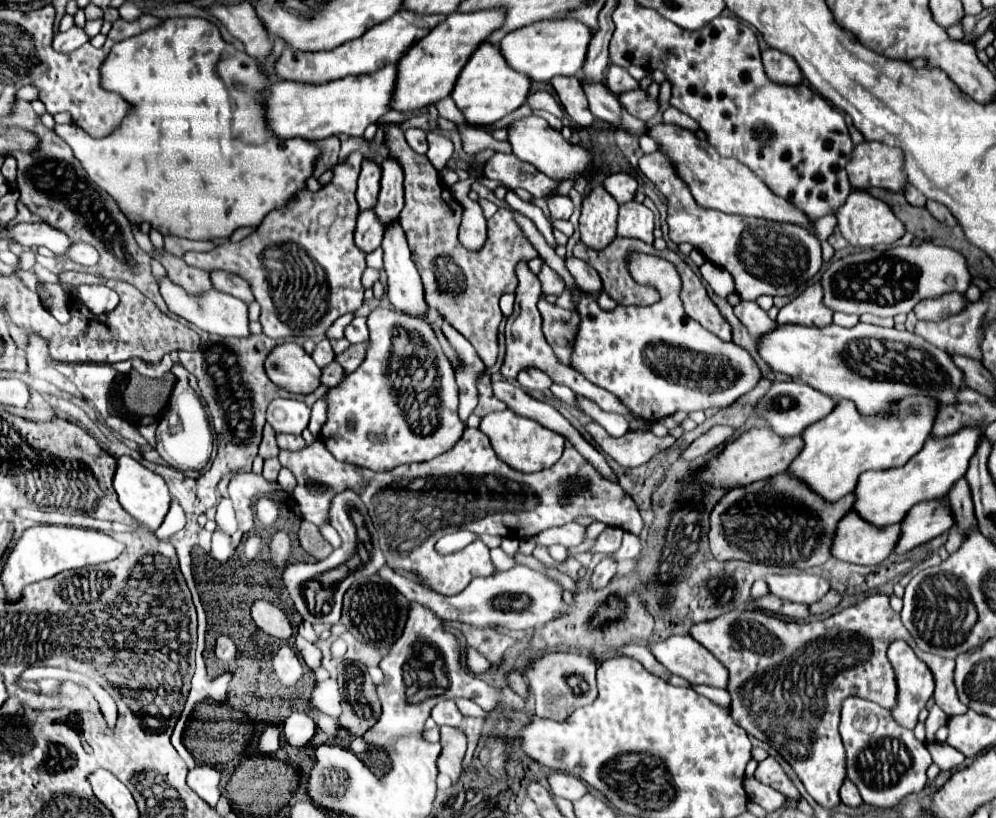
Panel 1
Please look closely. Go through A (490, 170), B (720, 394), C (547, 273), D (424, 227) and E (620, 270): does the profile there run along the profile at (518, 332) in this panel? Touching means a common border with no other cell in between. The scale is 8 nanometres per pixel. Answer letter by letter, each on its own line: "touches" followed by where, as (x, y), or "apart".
A: apart
B: touches (611, 393)
C: touches (540, 285)
D: touches (516, 273)
E: apart

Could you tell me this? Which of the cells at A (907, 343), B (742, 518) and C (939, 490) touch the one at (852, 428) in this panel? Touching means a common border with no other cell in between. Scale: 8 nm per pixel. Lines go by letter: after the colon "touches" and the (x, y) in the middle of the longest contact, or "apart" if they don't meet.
A: touches (891, 408)
B: touches (814, 490)
C: touches (892, 467)

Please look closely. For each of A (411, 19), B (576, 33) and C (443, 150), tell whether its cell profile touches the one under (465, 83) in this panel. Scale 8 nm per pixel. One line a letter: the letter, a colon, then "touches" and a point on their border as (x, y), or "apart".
A: apart
B: touches (511, 66)
C: apart

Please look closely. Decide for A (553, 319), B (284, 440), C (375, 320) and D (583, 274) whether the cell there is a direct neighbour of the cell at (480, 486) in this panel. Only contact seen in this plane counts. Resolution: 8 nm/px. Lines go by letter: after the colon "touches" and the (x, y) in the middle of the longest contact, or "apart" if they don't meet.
A: apart
B: touches (293, 451)
C: touches (388, 469)
D: apart

